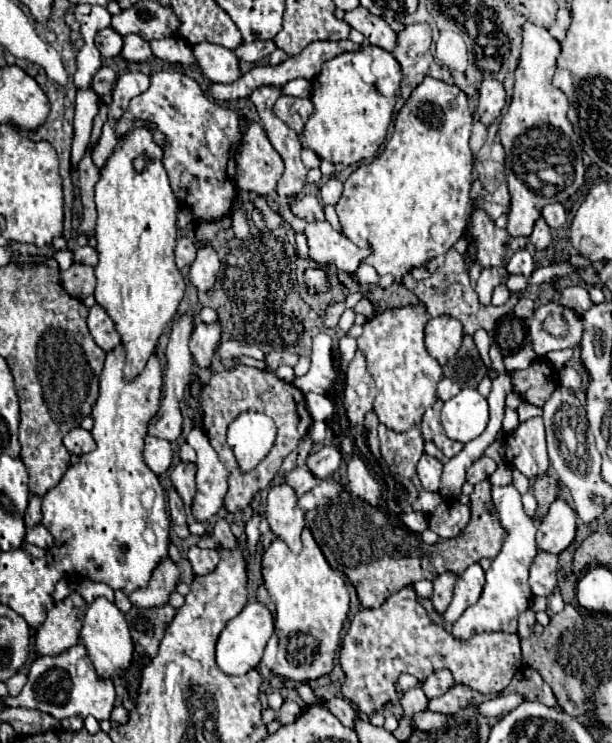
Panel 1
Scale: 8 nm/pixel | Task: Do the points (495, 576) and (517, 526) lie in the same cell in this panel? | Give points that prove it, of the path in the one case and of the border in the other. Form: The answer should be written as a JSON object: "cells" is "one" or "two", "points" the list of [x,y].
{"cells":"one","points":[[511,551]]}

